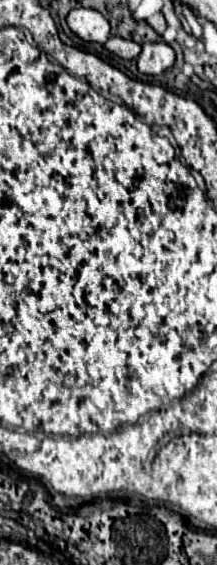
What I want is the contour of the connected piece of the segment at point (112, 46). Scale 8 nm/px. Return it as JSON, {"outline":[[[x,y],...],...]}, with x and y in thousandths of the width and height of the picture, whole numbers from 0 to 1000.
{"outline":[[[507,65],[488,73],[488,87],[535,94],[535,97],[553,97],[562,104],[627,104],[636,94],[645,94],[645,80],[636,76],[562,69],[562,65]]]}

